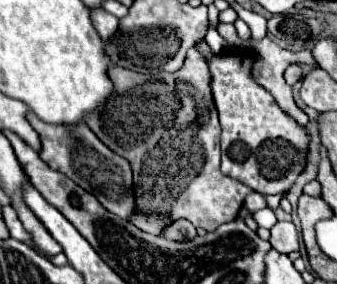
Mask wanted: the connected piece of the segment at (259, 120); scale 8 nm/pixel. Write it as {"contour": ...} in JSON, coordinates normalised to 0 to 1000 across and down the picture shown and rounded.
{"contour":[[[605,137],[576,158],[623,243],[623,313],[659,440],[659,609],[777,687],[843,687],[908,588],[914,461],[849,405],[801,320],[748,271],[742,187],[635,187]]]}

